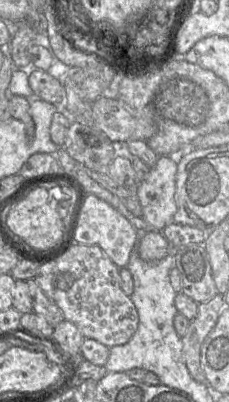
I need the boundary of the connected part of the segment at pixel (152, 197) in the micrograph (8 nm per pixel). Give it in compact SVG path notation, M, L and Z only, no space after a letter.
M159 156L148 176L134 189L143 211L142 218L155 231L171 222L176 205L176 156Z

